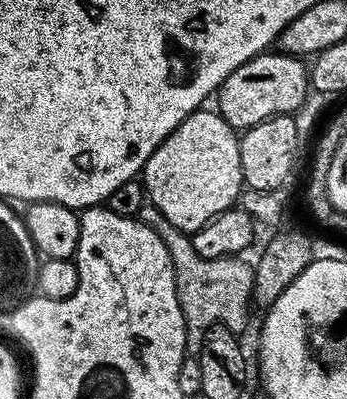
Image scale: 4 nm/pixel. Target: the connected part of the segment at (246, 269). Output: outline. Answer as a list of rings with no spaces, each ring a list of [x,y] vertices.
[[[152,205],[141,208],[140,221],[147,225],[167,245],[171,265],[175,273],[175,289],[179,305],[183,309],[185,322],[185,350],[190,355],[198,356],[203,349],[203,337],[211,325],[222,323],[227,329],[238,333],[249,323],[249,311],[253,302],[253,268],[252,262],[244,263],[241,257],[224,257],[208,260],[201,257],[192,247],[191,238],[186,232],[175,229],[159,209]]]

